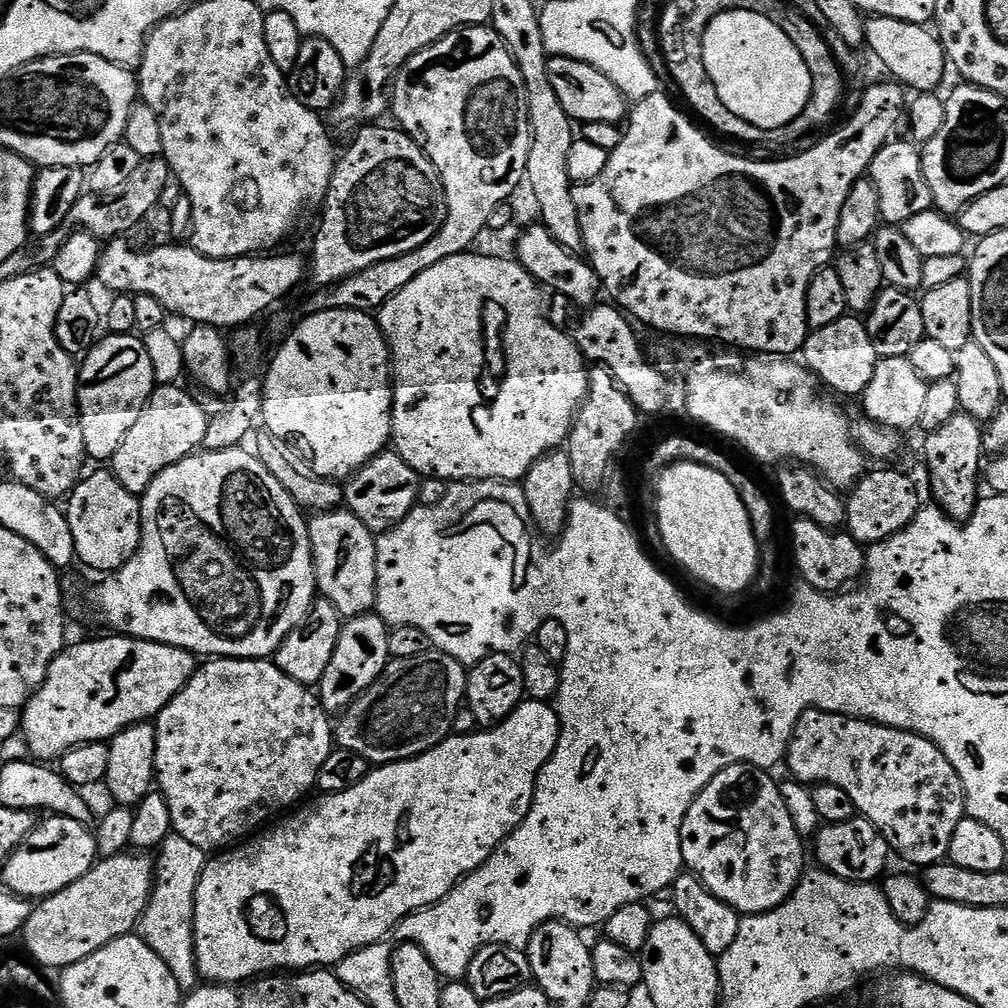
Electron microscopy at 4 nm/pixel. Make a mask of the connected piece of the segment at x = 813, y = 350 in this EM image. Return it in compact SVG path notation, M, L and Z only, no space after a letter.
M846 314L838 322L830 322L830 326L811 329L802 349L802 360L808 371L825 389L833 388L840 396L863 397L870 378L874 378L877 359L868 325L856 314Z

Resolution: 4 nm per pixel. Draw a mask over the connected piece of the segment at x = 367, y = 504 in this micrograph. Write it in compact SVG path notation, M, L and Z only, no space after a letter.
M394 450L379 452L344 484L344 504L374 534L388 532L402 523L420 499L420 473L414 471Z

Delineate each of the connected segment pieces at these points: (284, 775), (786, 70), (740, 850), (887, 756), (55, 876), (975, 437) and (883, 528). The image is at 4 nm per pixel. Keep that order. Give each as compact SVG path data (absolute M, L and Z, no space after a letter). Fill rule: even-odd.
M212 658L201 663L196 673L190 678L190 682L186 682L182 691L174 694L172 701L158 713L154 723L156 725L156 778L154 784L166 798L166 806L170 806L172 831L175 835L186 838L186 842L198 846L206 854L216 854L221 850L233 847L249 834L263 829L273 818L295 809L305 799L303 796L316 788L316 779L322 770L322 762L326 762L326 758L330 758L334 750L334 724L329 713L325 712L324 707L320 705L319 695L309 685L294 682L294 678L287 676L276 663L268 658L262 660Z
M734 10L713 18L704 32L704 61L712 88L718 90L718 98L722 98L726 110L754 126L783 130L806 110L806 102L812 93L810 70L806 70L806 62L802 62L802 54L798 54L794 42L790 42L782 29L762 14Z
M732 764L726 770L722 770L696 795L696 799L693 800L690 810L682 822L682 830L680 831L680 849L684 859L684 868L693 876L697 876L708 887L710 894L714 894L722 902L729 904L735 912L744 916L757 916L763 912L774 910L779 904L786 903L792 896L792 891L799 886L800 878L806 871L806 865L804 865L805 841L794 826L794 818L790 818L790 810L786 810L786 802L782 802L780 784L777 781L772 781L768 776L771 775L765 769L756 768L753 764Z
M809 708L797 722L792 741L788 743L787 764L789 770L792 771L789 772L791 779L799 780L801 784L809 786L817 784L842 786L842 790L846 790L846 794L850 794L850 798L854 798L854 806L857 813L863 819L869 820L886 838L889 849L895 855L897 852L902 859L909 860L912 864L917 864L917 869L920 870L927 868L929 864L939 864L947 857L950 850L950 838L954 838L954 830L957 829L958 822L962 822L966 815L964 787L962 786L962 778L958 778L958 770L954 770L954 766L950 766L946 754L942 754L942 750L938 750L938 746L934 746L932 740L926 736L919 736L916 732L907 732L901 728L887 728L884 724L874 724L871 720L861 720L854 716L839 716L836 712L823 712L817 708Z
M52 814L49 820L41 819L35 830L20 843L2 865L3 887L15 896L22 896L32 902L39 902L46 896L53 896L68 888L82 874L97 863L96 838L89 825L78 822L63 814Z
M963 412L929 433L924 439L924 460L928 466L930 488L937 507L952 520L964 523L972 517L980 501L978 478L982 476L984 453L982 451L983 427L981 423Z
M880 466L877 472L865 471L852 485L846 496L848 518L846 531L860 544L871 546L889 540L914 522L920 512L922 501L916 484L904 472L895 472L892 466Z

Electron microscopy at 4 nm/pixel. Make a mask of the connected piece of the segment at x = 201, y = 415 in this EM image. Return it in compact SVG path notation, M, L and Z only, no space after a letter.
M176 384L153 387L147 406L142 414L138 414L138 422L134 422L122 446L118 446L118 454L112 456L110 471L118 478L118 482L122 482L122 486L126 486L126 490L142 494L150 482L162 474L162 470L191 456L203 445L210 418L198 406L191 391L180 387Z

